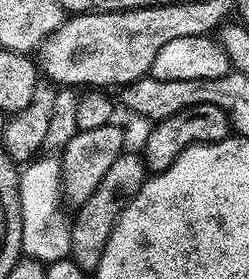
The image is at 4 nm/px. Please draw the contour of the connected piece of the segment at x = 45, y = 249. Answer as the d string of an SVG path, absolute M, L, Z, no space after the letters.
M45 154L20 169L17 178L21 207L21 250L28 259L52 262L70 255L70 225L57 212L61 189L61 162L56 155Z

